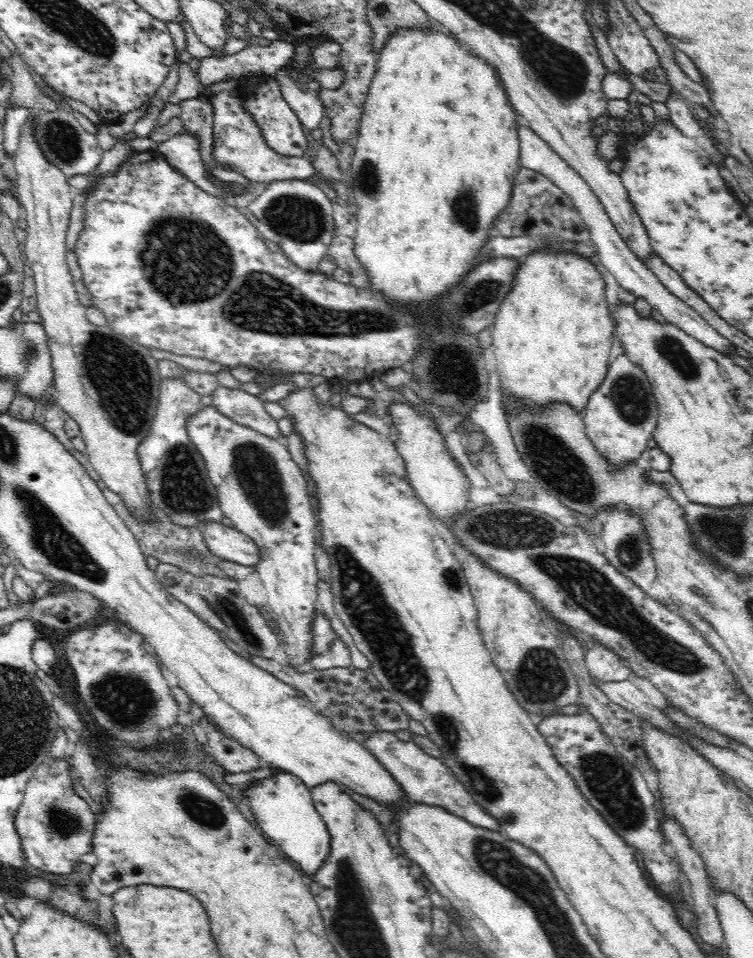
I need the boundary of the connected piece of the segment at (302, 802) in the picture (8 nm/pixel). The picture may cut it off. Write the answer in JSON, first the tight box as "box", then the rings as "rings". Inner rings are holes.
{"box":[244,770,330,874],"rings":[[[276,770],[270,778],[256,778],[258,782],[250,784],[244,790],[246,804],[252,808],[252,816],[256,822],[256,828],[273,844],[286,858],[286,862],[294,868],[298,868],[302,874],[314,874],[324,864],[330,852],[330,833],[326,828],[325,821],[318,814],[308,787],[299,776],[293,775],[286,770]]]}

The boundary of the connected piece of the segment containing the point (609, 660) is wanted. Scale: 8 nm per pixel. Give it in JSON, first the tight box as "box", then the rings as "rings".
{"box":[584,644,630,680],"rings":[[[591,644],[585,648],[584,664],[593,680],[630,680],[629,671],[622,665],[621,659],[601,644]]]}

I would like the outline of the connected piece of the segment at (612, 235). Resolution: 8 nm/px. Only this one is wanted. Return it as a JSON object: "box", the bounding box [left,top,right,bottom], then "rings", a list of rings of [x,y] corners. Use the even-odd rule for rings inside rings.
{"box":[517,124,735,355],"rings":[[[517,124],[519,140],[519,162],[522,167],[532,169],[549,178],[558,188],[564,191],[575,206],[578,215],[586,223],[595,248],[597,249],[596,258],[606,267],[608,272],[616,279],[619,286],[632,292],[636,297],[643,298],[662,314],[663,318],[676,325],[680,330],[693,336],[696,340],[703,342],[710,348],[719,350],[722,354],[730,355],[734,353],[735,344],[730,339],[724,338],[707,320],[704,320],[691,306],[672,294],[658,280],[658,277],[643,264],[642,260],[628,248],[623,238],[618,234],[615,226],[610,221],[605,208],[602,206],[596,193],[584,182],[584,179],[567,163],[562,160],[547,142],[544,142],[531,128]]]}

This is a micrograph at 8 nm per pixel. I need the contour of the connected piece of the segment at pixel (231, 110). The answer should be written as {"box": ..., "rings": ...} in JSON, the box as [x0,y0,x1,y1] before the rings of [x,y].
{"box":[204,79,317,184],"rings":[[[230,79],[216,82],[210,88],[206,88],[210,94],[216,94],[216,96],[204,96],[204,98],[210,100],[213,108],[213,153],[218,166],[239,172],[248,180],[262,184],[268,184],[274,179],[311,179],[317,175],[312,162],[306,156],[282,156],[268,148],[261,130],[243,108],[243,100],[241,100],[243,96],[239,86],[239,80]]]}

